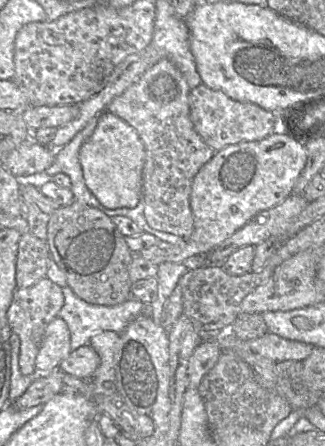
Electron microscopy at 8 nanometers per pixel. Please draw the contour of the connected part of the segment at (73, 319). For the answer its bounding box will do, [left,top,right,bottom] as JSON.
[59,286,152,349]

